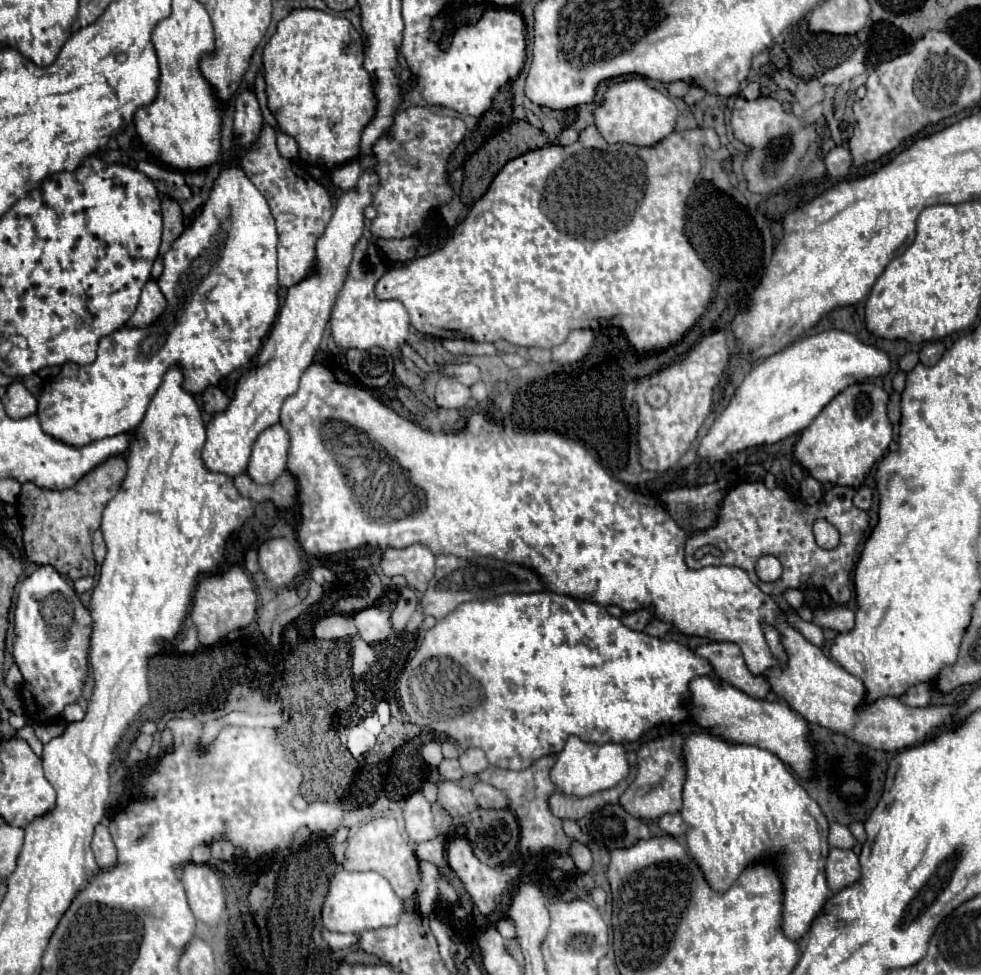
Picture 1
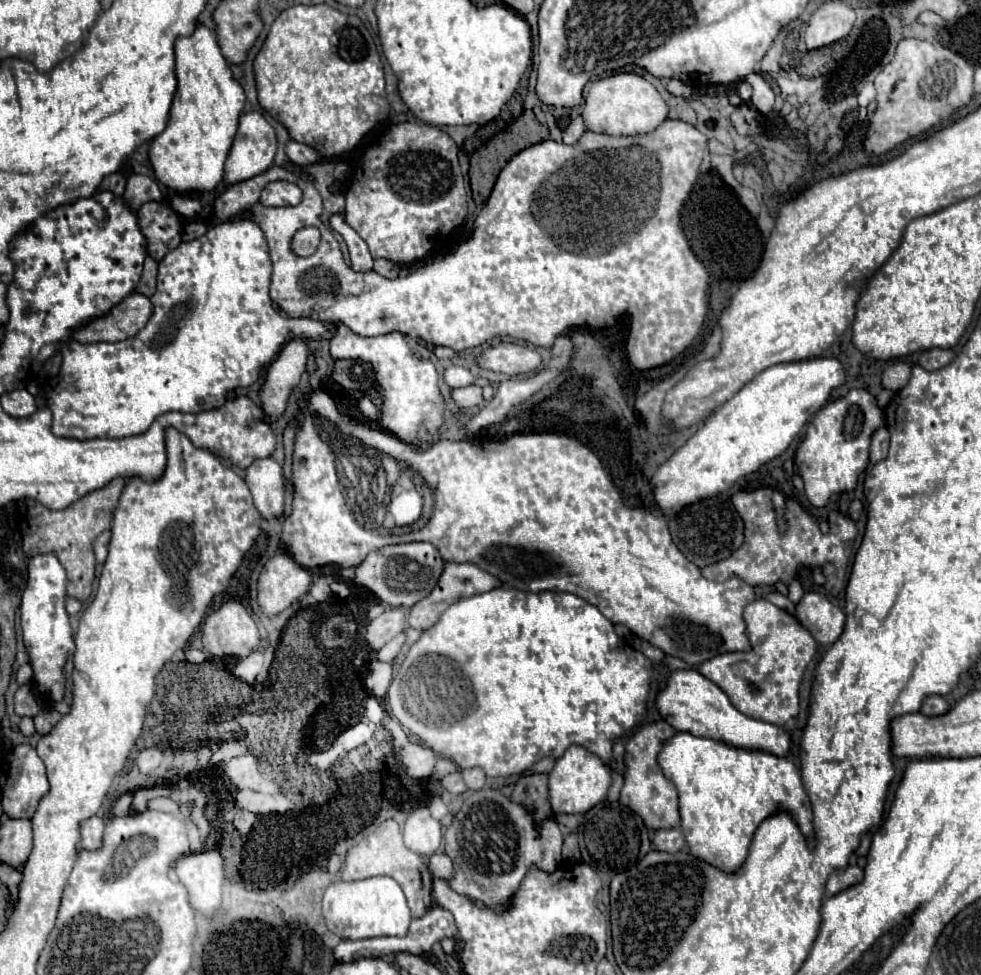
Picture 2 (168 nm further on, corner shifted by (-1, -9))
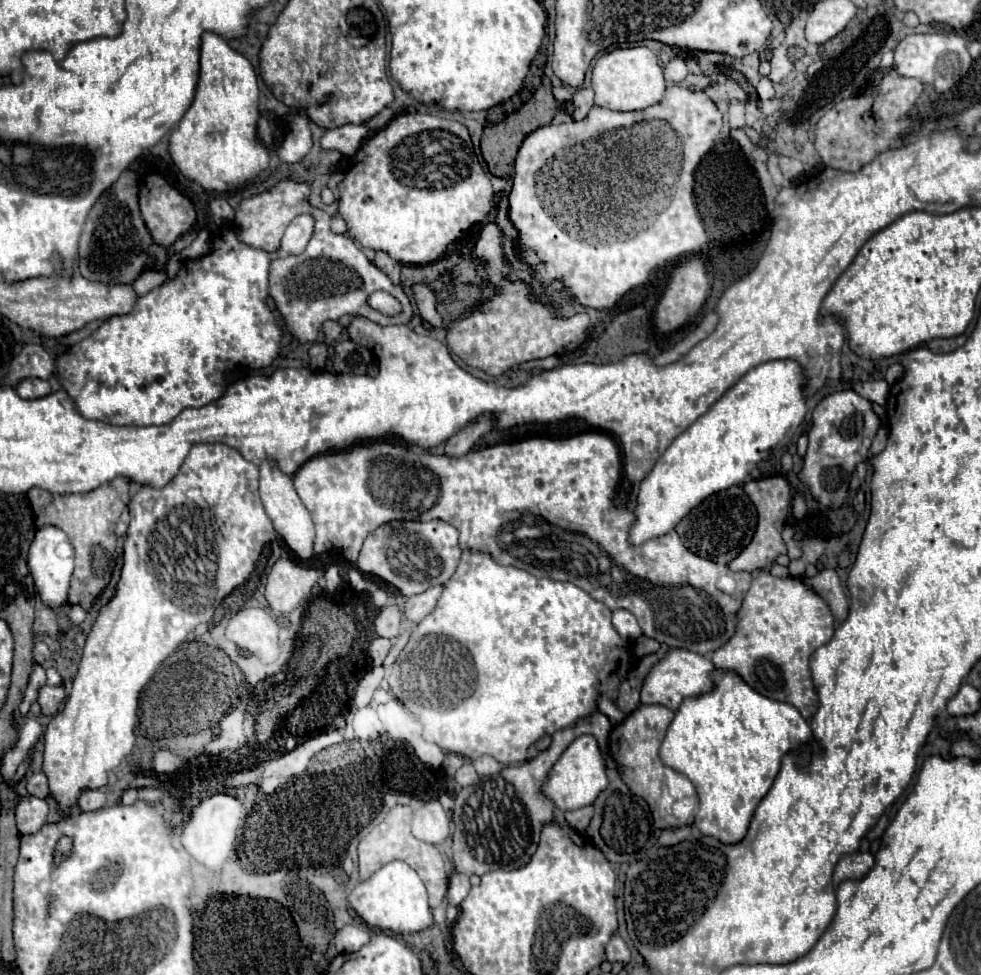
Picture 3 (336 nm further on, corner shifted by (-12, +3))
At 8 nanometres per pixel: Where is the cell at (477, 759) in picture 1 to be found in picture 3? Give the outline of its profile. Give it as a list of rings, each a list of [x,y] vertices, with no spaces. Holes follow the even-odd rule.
[[[492,756],[476,758],[476,760],[472,762],[472,766],[476,768],[476,772],[478,772],[480,776],[492,776],[492,774],[500,772],[500,768],[502,768],[502,764],[500,764],[500,762],[496,762]]]

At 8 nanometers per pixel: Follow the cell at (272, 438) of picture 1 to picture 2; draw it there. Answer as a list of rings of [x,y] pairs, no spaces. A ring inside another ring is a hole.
[[[273,456],[259,458],[247,468],[245,482],[263,518],[279,518],[285,512],[285,488],[281,464]]]

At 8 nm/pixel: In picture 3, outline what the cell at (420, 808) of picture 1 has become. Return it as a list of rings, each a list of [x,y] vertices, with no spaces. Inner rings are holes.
[[[430,800],[414,812],[412,834],[428,844],[442,844],[450,836],[450,820],[438,800]]]

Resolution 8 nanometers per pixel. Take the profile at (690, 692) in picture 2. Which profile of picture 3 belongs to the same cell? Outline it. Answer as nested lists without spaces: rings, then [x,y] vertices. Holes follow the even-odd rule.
[[[674,648],[650,668],[648,676],[644,678],[642,690],[640,690],[640,702],[642,704],[662,704],[662,706],[668,706],[670,710],[678,710],[678,706],[682,704],[682,698],[698,696],[712,688],[712,678],[710,678],[712,668],[714,664],[706,656],[684,650],[684,648]]]

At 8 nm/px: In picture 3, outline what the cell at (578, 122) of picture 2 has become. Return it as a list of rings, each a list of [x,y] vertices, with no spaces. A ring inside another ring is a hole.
[[[578,88],[572,96],[572,102],[574,102],[574,114],[572,118],[574,120],[582,120],[586,118],[586,114],[590,112],[590,108],[594,106],[594,92],[592,88]]]

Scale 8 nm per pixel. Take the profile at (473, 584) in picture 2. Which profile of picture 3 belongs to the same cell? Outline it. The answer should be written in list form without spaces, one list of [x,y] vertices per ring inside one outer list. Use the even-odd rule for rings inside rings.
[[[442,586],[428,588],[428,590],[422,592],[422,594],[410,596],[410,598],[406,600],[406,604],[404,604],[404,616],[406,616],[406,620],[418,624],[424,616],[428,616],[428,612],[432,612],[432,608],[436,606],[436,600],[440,598],[440,588],[442,588]]]

